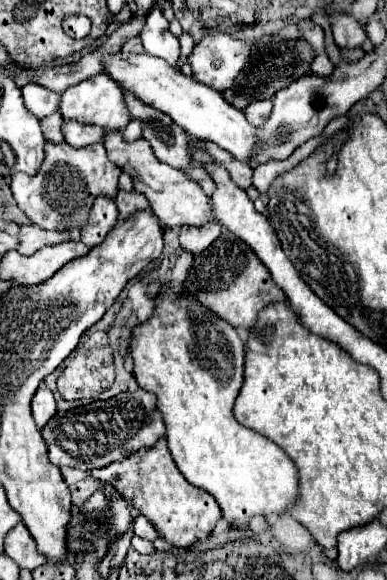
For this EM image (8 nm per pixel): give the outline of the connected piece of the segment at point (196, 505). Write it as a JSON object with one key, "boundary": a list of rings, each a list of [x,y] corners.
{"boundary":[[[160,438],[152,448],[142,448],[130,454],[122,462],[112,462],[110,466],[92,470],[88,474],[94,480],[114,486],[118,494],[122,494],[122,498],[130,498],[138,512],[156,526],[160,536],[178,548],[190,548],[196,542],[198,532],[210,534],[222,516],[214,496],[210,496],[202,488],[192,486],[180,474],[166,446],[166,438]]]}

